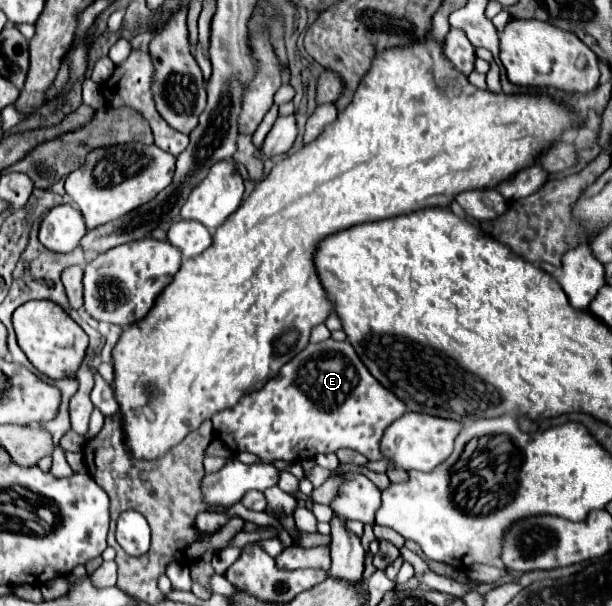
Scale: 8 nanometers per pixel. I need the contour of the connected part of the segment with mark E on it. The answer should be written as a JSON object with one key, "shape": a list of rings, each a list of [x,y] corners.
{"shape":[[[328,338],[320,344],[308,344],[300,354],[294,356],[292,362],[284,364],[280,374],[262,390],[244,396],[234,408],[214,414],[212,424],[214,436],[220,438],[234,454],[252,452],[260,456],[262,462],[302,462],[316,454],[336,452],[338,448],[352,448],[364,454],[368,460],[386,460],[380,448],[384,430],[406,412],[408,408],[402,404],[402,400],[380,386],[380,382],[368,372],[350,342],[336,342]]]}

